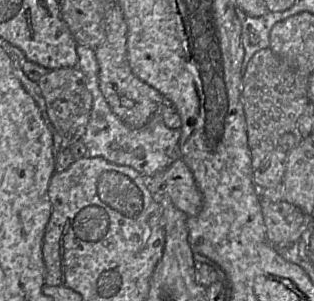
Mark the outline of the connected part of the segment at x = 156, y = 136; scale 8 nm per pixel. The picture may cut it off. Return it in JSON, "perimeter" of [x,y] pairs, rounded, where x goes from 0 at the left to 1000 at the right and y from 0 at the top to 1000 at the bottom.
{"perimeter":[[[245,146],[242,169],[252,186],[245,219],[274,252],[277,296],[296,322],[287,395],[274,435],[255,462],[277,492],[277,518],[328,522],[347,538],[420,555],[462,591],[490,585],[576,525],[573,429],[548,429],[529,419],[506,369],[449,425],[420,429],[401,419],[354,365],[318,299],[315,216],[303,163]]]}

